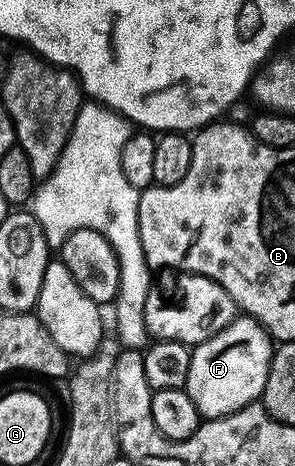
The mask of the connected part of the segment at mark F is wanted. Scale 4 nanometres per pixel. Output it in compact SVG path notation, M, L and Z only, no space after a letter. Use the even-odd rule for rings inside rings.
M237 317L228 327L221 327L204 343L191 348L187 393L198 413L208 421L249 407L263 396L270 369L273 340L264 326L251 317Z

